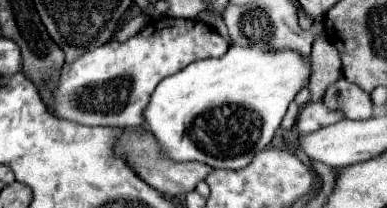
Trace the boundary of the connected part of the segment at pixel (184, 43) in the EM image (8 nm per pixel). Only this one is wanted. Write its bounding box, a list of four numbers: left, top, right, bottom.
[53,17,231,127]

